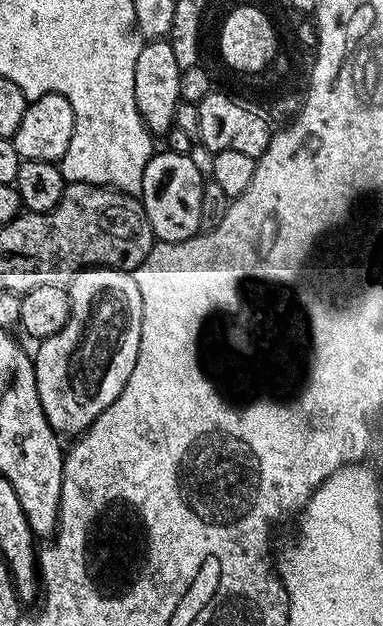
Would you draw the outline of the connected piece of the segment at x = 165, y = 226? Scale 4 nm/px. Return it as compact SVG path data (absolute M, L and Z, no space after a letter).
M153 152L152 158L146 163L146 171L142 171L142 187L138 196L144 204L146 219L157 242L191 241L200 233L198 221L201 218L202 193L206 177L205 174L200 174L195 156L163 152Z

